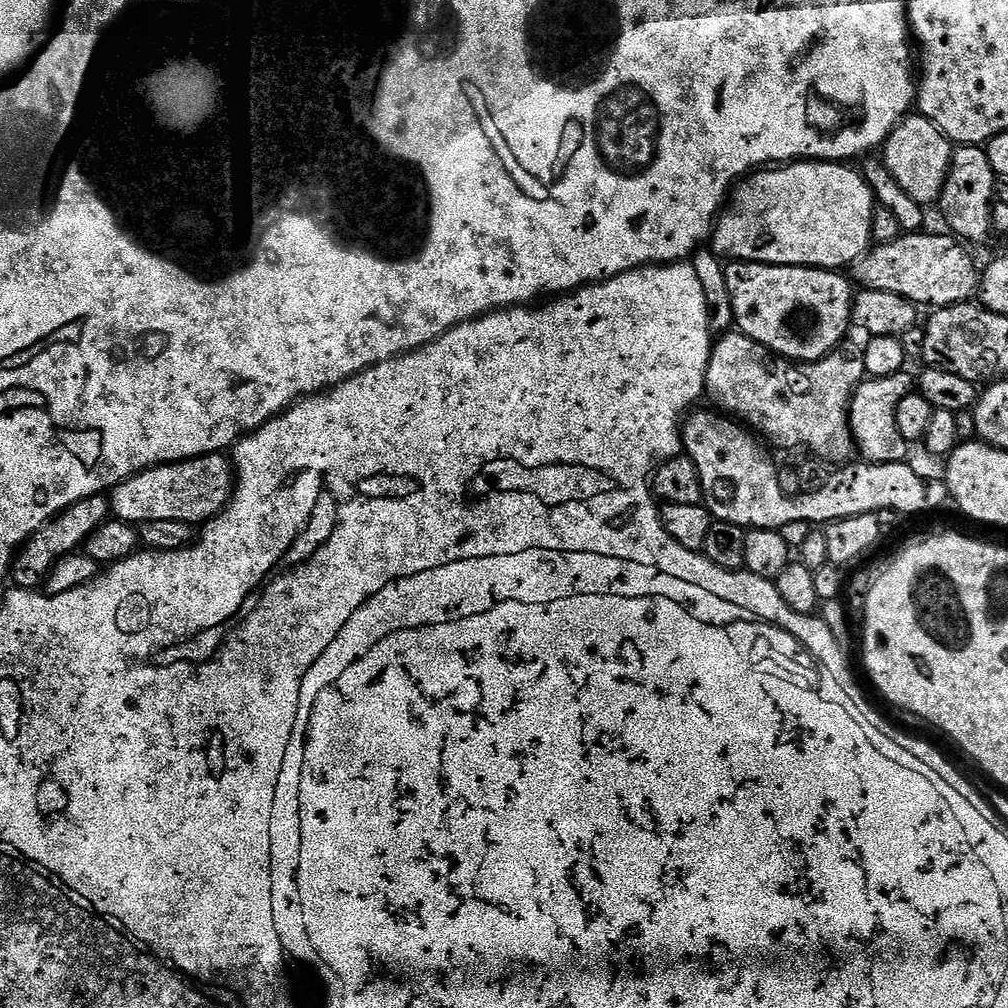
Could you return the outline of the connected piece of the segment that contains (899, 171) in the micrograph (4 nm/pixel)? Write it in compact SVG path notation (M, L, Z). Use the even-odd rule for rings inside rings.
M909 114L897 124L896 128L886 138L882 146L882 163L885 170L914 198L914 202L925 206L935 205L942 194L942 186L946 182L946 174L950 170L950 162L954 145L924 116Z

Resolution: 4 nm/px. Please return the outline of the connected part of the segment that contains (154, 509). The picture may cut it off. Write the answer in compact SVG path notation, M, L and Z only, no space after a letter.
M224 452L179 460L176 464L159 464L121 482L111 489L112 516L127 524L142 525L162 519L178 519L193 526L215 520L228 507L234 491L234 465Z

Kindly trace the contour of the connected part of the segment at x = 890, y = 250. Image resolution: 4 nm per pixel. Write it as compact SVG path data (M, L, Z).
M931 231L900 234L897 240L877 243L868 249L854 265L854 280L861 289L886 290L898 294L917 306L929 304L929 309L963 304L977 295L982 276L965 245L951 234L931 236Z

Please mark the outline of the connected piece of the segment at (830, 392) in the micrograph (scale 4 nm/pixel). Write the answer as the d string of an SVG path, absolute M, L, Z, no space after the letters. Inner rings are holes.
M729 330L712 345L704 386L707 399L712 399L717 404L713 404L717 409L743 422L749 429L759 433L765 441L773 440L778 446L777 449L806 446L813 457L840 466L851 461L854 456L852 431L848 425L848 408L852 405L856 387L863 384L865 379L864 353L859 343L856 345L845 342L821 360L801 364L776 355L745 332Z

